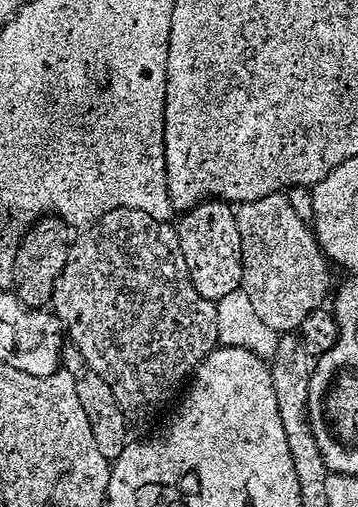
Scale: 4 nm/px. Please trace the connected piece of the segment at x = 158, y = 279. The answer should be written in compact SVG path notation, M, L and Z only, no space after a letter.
M139 207L114 209L96 220L95 223L85 226L75 236L72 246L68 248L66 265L62 269L59 279L56 280L56 288L52 294L50 307L51 310L56 310L57 316L55 315L55 318L66 328L66 335L71 346L73 343L80 350L80 355L84 358L85 365L88 366L85 368L91 374L102 377L102 381L106 381L106 385L110 385L110 389L114 392L114 399L118 401L118 409L122 409L124 418L129 421L144 419L147 415L154 414L167 399L174 398L173 400L175 400L178 392L185 386L186 380L195 372L196 366L213 351L218 343L216 304L213 300L203 299L198 293L198 289L194 289L194 285L190 281L190 273L186 269L186 257L182 257L180 235L176 232L175 226L171 222L156 219Z

